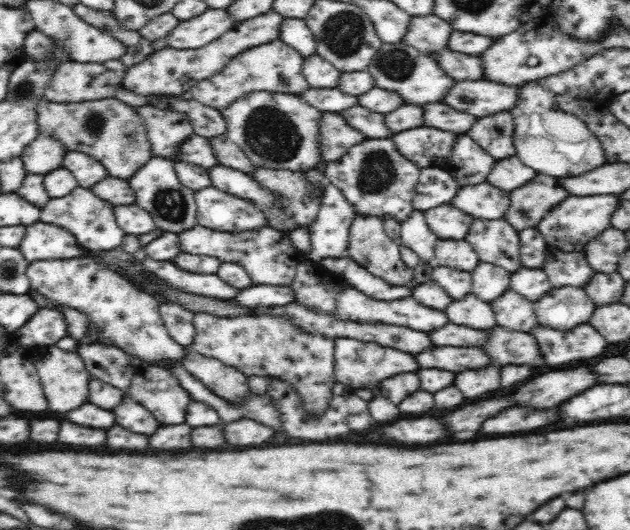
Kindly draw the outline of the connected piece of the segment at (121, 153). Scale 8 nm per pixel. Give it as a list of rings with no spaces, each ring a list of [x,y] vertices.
[[[115,97],[76,103],[54,103],[42,99],[37,103],[38,134],[58,137],[70,151],[86,153],[102,163],[109,176],[128,180],[153,158],[146,126],[136,108]]]

